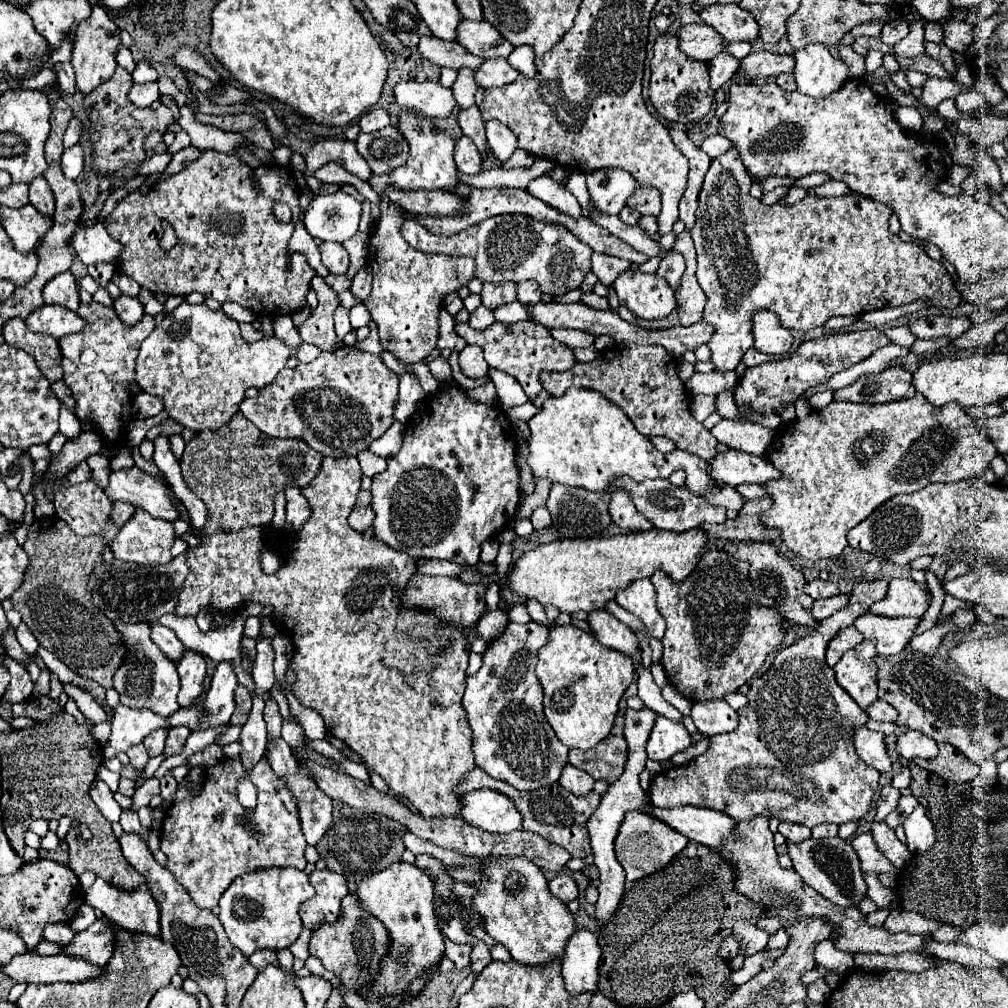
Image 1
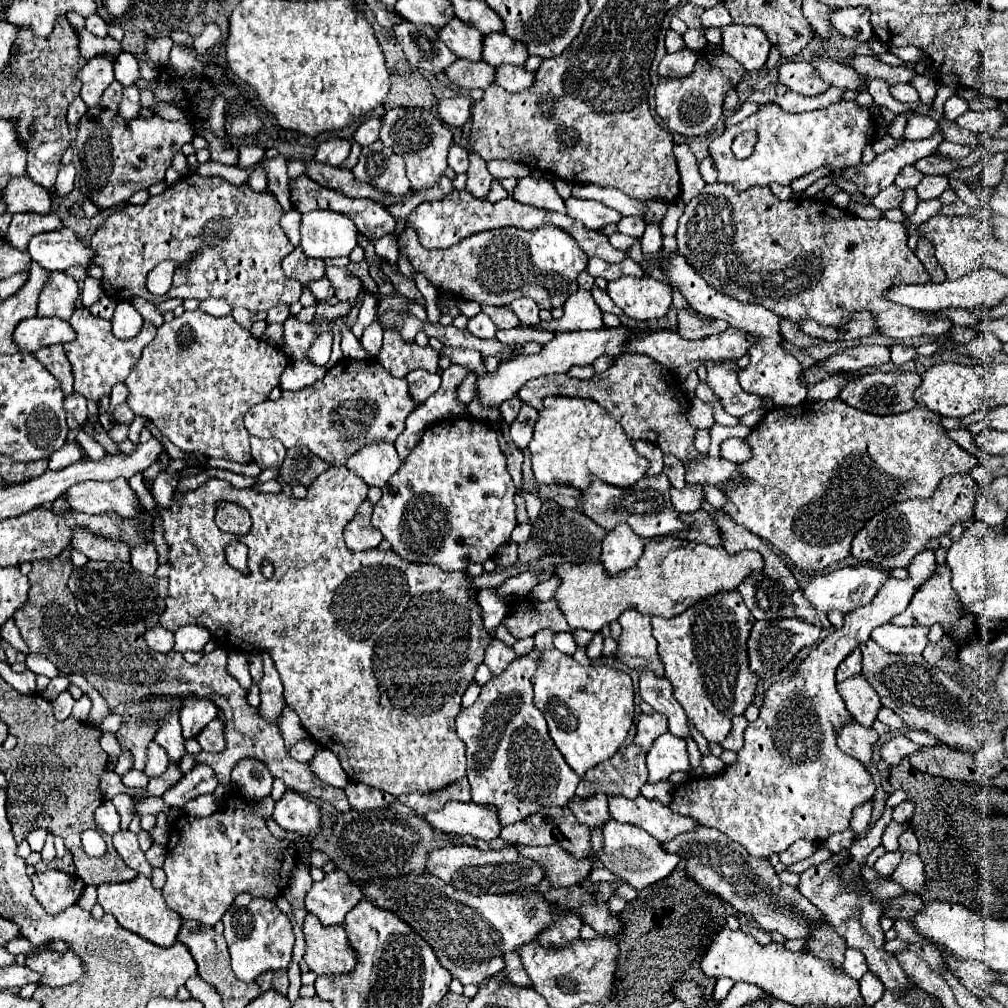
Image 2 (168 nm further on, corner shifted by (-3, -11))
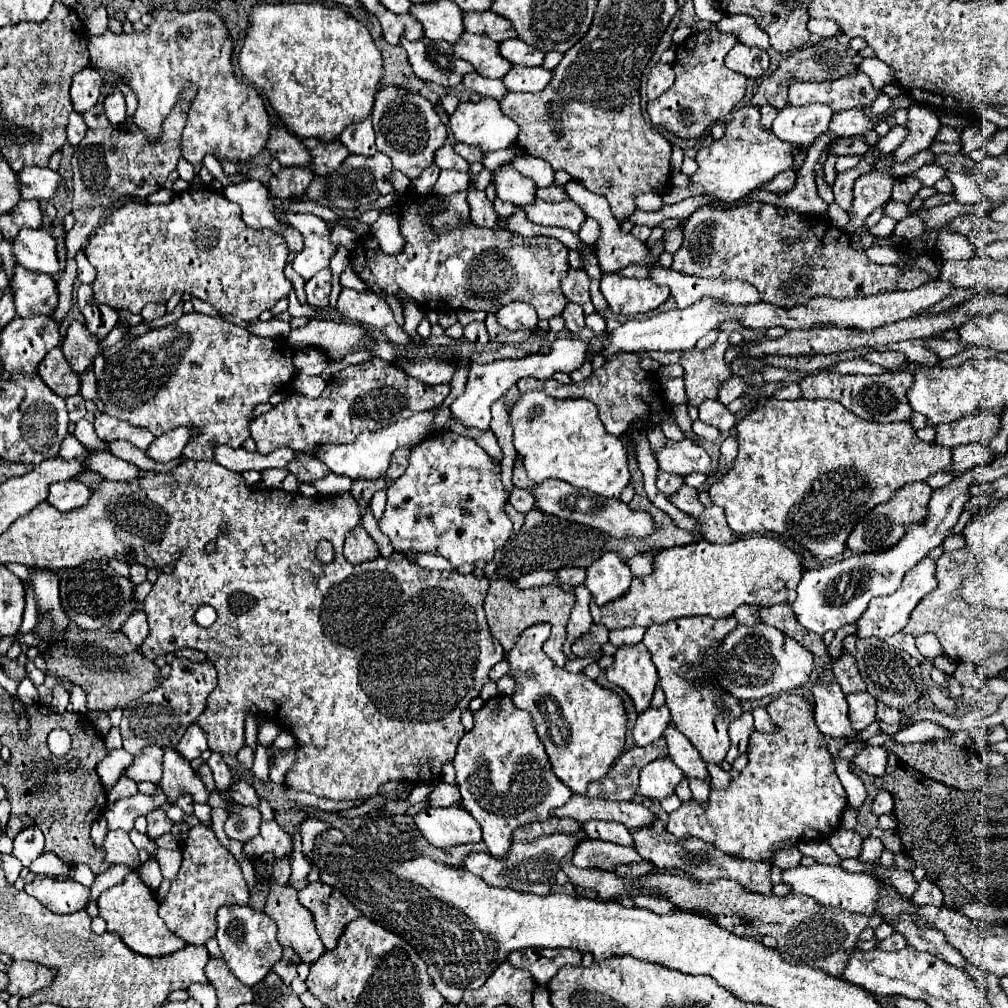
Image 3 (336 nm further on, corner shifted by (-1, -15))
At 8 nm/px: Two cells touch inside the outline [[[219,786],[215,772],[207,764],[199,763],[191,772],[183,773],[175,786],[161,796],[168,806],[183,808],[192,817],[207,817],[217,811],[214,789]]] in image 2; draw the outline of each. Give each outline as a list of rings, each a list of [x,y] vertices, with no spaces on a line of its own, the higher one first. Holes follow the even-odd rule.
[[[199,763],[191,772],[183,773],[179,782],[171,786],[161,796],[161,800],[168,806],[184,808],[187,802],[197,799],[202,794],[213,794],[217,786],[219,780],[212,768]]]
[[[202,794],[197,799],[191,800],[184,805],[183,813],[192,817],[207,817],[217,811],[217,802],[213,794]]]

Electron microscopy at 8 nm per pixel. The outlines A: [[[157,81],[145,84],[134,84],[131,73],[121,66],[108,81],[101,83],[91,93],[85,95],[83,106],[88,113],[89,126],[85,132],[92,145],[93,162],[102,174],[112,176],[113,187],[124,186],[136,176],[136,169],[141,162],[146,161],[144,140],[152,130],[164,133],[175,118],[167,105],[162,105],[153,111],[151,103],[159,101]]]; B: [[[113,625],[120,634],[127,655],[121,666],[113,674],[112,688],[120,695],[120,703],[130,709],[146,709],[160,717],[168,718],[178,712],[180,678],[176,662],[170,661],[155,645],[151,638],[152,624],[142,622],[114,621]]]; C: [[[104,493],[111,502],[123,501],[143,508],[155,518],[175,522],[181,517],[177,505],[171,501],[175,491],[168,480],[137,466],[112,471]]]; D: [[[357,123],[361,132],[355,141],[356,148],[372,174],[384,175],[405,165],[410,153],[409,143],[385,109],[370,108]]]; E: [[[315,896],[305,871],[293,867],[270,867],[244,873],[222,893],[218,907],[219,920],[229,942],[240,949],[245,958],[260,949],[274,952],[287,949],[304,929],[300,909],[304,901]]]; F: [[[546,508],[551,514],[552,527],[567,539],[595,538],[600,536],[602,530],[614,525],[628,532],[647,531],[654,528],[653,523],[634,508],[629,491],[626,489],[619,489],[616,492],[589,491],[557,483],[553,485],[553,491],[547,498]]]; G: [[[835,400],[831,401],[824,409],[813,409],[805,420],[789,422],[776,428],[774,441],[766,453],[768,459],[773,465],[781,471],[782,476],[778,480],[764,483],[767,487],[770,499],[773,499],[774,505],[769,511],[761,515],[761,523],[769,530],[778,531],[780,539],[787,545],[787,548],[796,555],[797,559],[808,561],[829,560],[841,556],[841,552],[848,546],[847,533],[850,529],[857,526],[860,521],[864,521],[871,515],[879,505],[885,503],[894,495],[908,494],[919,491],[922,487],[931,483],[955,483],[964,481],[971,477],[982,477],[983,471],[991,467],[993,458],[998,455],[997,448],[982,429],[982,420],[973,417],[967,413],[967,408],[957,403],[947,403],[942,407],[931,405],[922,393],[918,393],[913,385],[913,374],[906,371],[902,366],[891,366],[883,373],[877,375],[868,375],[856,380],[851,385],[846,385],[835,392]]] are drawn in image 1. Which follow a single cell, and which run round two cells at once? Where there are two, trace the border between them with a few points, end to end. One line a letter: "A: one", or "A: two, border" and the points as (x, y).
A: two, border (134, 84), (128, 91), (128, 97), (138, 106), (149, 107)
B: one
C: one
D: two, border (392, 124), (371, 132), (361, 132)
E: one
F: two, border (612, 492), (608, 502), (608, 512), (614, 524)
G: two, border (915, 391), (907, 398), (882, 403), (835, 400)

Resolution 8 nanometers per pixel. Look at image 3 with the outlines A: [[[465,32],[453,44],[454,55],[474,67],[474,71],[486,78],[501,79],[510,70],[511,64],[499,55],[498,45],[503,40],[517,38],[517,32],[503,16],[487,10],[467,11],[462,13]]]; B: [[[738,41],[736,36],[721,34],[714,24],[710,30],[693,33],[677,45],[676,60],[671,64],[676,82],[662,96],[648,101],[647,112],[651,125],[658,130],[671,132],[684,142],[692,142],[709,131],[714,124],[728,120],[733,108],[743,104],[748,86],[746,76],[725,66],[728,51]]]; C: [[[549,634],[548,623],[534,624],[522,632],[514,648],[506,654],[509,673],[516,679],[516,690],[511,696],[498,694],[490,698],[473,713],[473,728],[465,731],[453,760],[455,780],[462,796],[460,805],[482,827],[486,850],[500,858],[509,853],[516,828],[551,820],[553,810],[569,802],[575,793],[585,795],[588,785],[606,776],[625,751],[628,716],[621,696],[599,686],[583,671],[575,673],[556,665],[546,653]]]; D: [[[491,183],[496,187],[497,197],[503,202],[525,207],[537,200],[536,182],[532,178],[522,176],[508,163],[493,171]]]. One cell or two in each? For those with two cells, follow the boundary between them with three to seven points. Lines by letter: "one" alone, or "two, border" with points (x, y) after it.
A: two, border (465, 32), (469, 31), (487, 35), (498, 42)
B: one
C: two, border (513, 695), (513, 703), (530, 714), (535, 732), (547, 753), (552, 771), (574, 793)
D: one

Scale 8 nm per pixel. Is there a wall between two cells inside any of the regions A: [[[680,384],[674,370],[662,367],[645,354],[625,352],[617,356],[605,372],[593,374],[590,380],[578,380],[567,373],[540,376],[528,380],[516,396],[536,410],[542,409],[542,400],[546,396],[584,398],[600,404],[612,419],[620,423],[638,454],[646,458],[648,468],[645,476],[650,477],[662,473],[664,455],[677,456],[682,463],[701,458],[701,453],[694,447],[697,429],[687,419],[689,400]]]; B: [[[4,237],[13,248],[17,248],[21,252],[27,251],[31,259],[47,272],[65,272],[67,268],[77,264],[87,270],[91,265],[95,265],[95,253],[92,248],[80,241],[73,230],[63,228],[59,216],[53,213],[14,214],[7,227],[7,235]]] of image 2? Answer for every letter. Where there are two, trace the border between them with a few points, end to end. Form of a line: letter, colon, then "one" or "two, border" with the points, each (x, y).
A: two, border (631, 439), (647, 439), (665, 454)
B: two, border (62, 228), (36, 233), (29, 240), (27, 250)

